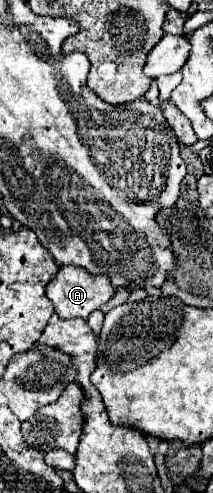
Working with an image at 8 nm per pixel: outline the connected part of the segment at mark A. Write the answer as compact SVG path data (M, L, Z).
M61 266L45 286L47 298L53 302L59 318L87 318L93 310L105 304L115 288L103 276L91 276L73 266Z

